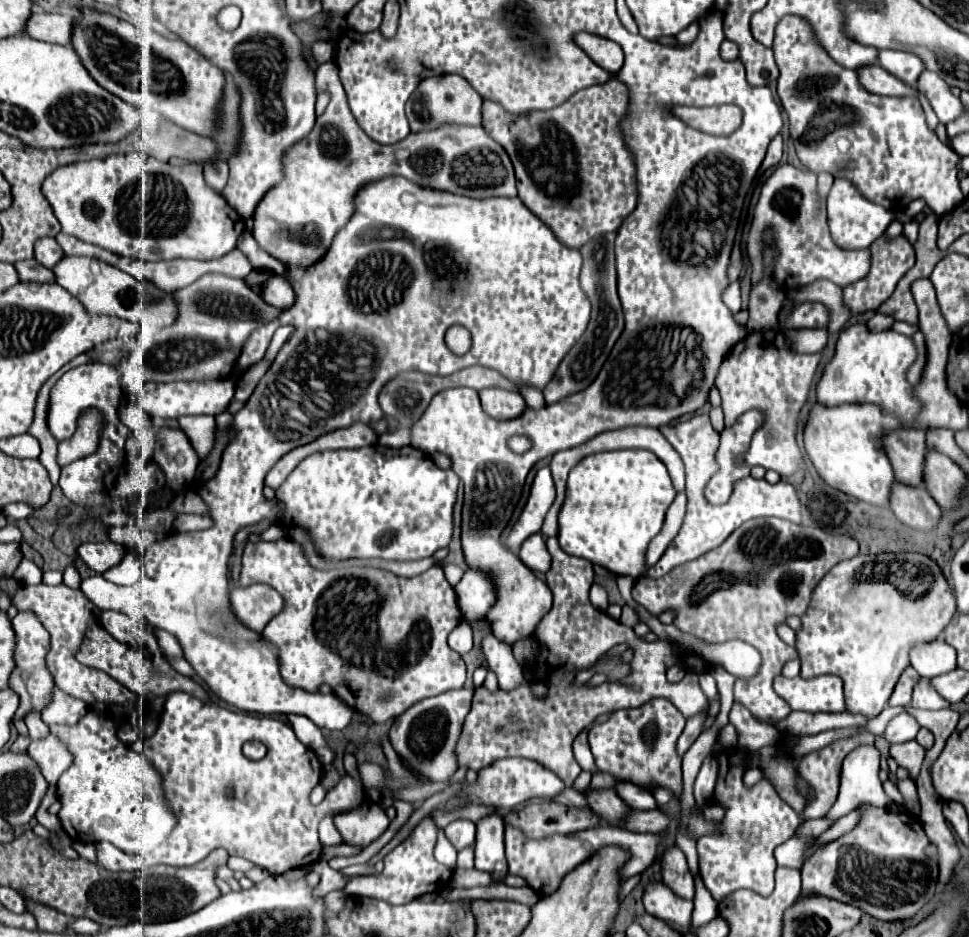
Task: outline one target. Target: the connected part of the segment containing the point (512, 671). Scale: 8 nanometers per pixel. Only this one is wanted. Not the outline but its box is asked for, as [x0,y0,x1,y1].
[481,630,525,690]

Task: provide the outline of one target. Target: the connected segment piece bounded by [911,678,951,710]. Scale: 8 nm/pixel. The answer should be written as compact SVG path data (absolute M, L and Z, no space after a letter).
M921 678L917 682L917 688L913 692L913 700L911 700L911 708L921 708L921 710L945 710L951 704L941 700L941 696L937 696L937 692L933 692L933 688L929 688L929 680Z

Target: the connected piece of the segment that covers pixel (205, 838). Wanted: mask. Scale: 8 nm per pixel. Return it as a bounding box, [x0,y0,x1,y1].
[143,692,361,876]

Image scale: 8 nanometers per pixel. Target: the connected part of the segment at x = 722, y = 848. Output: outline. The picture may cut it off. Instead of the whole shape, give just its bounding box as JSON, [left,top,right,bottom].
[697,748,801,902]

